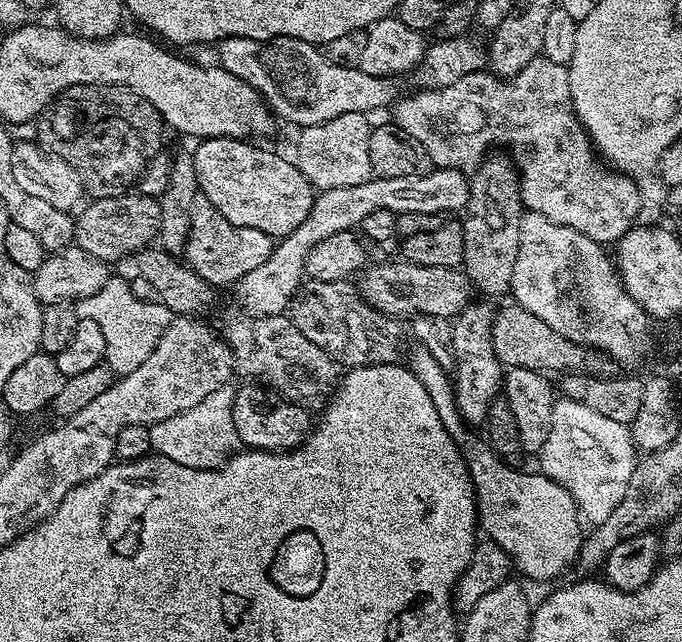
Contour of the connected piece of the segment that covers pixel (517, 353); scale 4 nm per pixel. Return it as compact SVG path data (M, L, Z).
M508 302L504 309L497 311L492 317L492 341L494 354L505 369L525 368L535 372L567 374L570 372L590 372L593 376L611 373L613 361L607 356L580 344L570 342L552 330L542 318L534 318L534 314L526 311L521 304Z

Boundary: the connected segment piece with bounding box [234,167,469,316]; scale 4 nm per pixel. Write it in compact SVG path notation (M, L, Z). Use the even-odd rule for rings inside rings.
M433 167L431 172L415 176L414 178L373 178L362 182L358 186L338 186L338 190L323 190L313 199L310 206L310 214L306 214L302 226L294 230L290 235L283 237L273 247L270 258L258 266L258 270L250 270L234 285L236 300L241 304L243 311L250 316L278 316L289 311L292 299L306 280L304 267L310 258L310 250L318 246L318 242L326 242L326 238L334 238L339 232L350 232L359 229L362 218L371 214L374 210L390 210L397 214L402 212L413 212L414 214L434 214L442 212L445 214L459 213L468 201L469 177L456 168Z

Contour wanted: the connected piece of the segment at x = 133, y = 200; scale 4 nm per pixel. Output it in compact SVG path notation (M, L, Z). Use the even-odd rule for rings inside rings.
M121 194L104 196L100 200L89 199L87 203L79 209L80 217L77 215L74 220L74 244L96 260L113 262L112 260L120 260L123 256L131 257L140 249L149 247L159 237L162 210L159 199L155 196Z

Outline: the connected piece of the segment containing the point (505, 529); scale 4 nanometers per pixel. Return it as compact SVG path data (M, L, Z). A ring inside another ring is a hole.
M421 346L414 347L406 356L407 367L426 386L442 426L460 449L468 475L472 477L472 489L476 492L476 514L478 528L487 539L494 541L513 562L515 571L532 580L552 580L560 576L580 558L580 546L585 533L580 532L582 517L574 498L558 482L539 471L524 472L512 468L498 454L479 431L473 430L462 418L456 401L456 389L450 372L438 364L430 351Z

